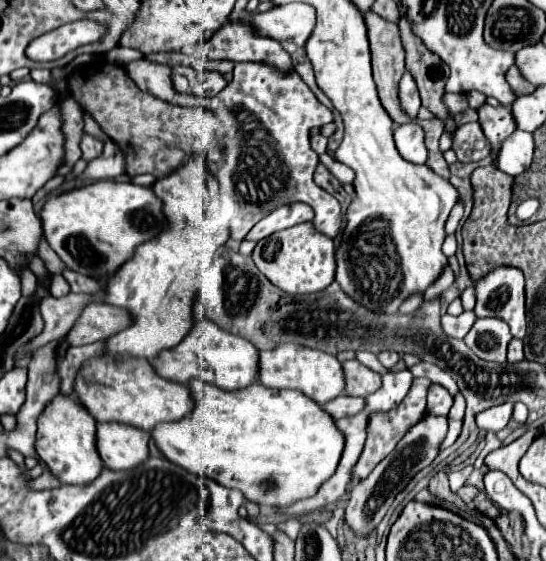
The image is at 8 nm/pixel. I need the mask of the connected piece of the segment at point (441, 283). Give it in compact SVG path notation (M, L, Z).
M446 265L446 269L442 271L442 275L424 291L424 299L428 299L428 297L438 297L438 295L444 293L452 283L454 283L454 271L452 271L450 265Z

